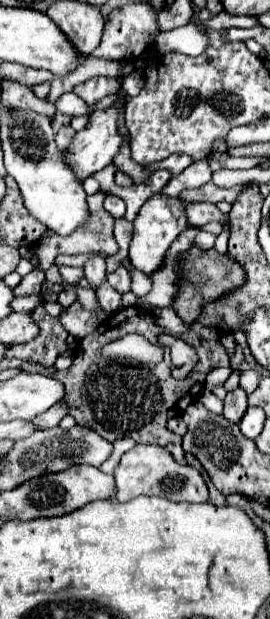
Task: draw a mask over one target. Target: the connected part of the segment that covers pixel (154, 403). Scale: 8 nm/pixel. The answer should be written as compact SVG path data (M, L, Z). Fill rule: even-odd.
M127 307L113 312L101 326L83 342L79 342L75 350L75 360L73 366L65 372L55 372L51 374L59 382L63 382L65 396L63 402L69 406L69 414L75 418L79 426L87 426L95 430L101 438L107 438L109 442L115 442L119 438L133 438L137 444L159 444L165 446L173 458L181 464L187 464L185 454L181 450L181 436L173 434L167 430L167 420L173 416L181 416L183 410L201 394L203 382L209 370L229 366L229 356L225 354L219 333L216 330L201 328L199 334L199 323L195 322L190 326L190 330L184 334L175 334L191 344L195 350L199 350L199 360L201 360L201 372L193 370L185 380L175 380L169 376L169 360L161 360L159 364L119 364L119 360L111 360L101 356L101 348L109 342L115 342L129 332L143 334L147 340L157 339L165 328L157 326L153 322L153 316L145 310L136 307ZM133 318L133 324L131 324ZM209 338L209 340L207 340Z

